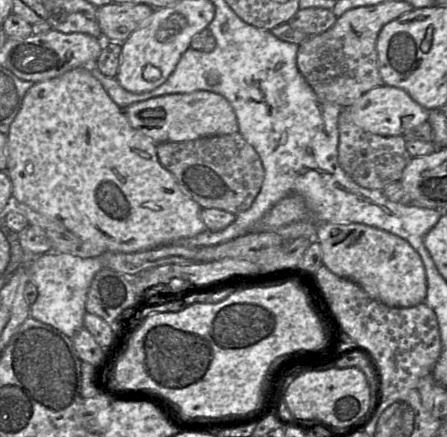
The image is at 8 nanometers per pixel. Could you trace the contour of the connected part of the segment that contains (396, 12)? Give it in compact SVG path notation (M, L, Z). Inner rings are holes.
M391 1L347 10L327 31L308 36L298 46L296 64L299 72L324 100L348 108L369 90L383 84L379 72L377 38L389 22L413 10L405 1Z

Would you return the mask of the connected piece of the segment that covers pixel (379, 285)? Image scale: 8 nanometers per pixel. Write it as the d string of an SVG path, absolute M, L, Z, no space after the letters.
M319 223L316 240L321 246L323 265L337 276L354 281L374 299L395 308L409 308L424 303L427 294L425 268L420 255L406 240L384 230L357 223Z

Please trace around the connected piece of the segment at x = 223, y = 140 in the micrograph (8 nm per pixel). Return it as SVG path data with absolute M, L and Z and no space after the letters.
M240 133L162 142L157 144L156 152L159 162L173 175L182 192L201 208L238 214L251 207L263 184L261 159Z

